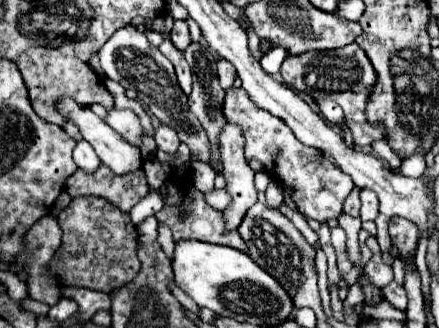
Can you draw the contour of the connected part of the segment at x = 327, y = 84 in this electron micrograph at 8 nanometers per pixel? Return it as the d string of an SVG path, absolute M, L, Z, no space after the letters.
M356 43L334 51L306 51L306 55L290 55L280 67L280 77L290 89L308 93L312 99L336 101L344 109L346 123L358 147L370 145L374 139L384 139L382 125L370 125L364 115L364 103L368 99L370 87L376 81L376 73L366 53Z

